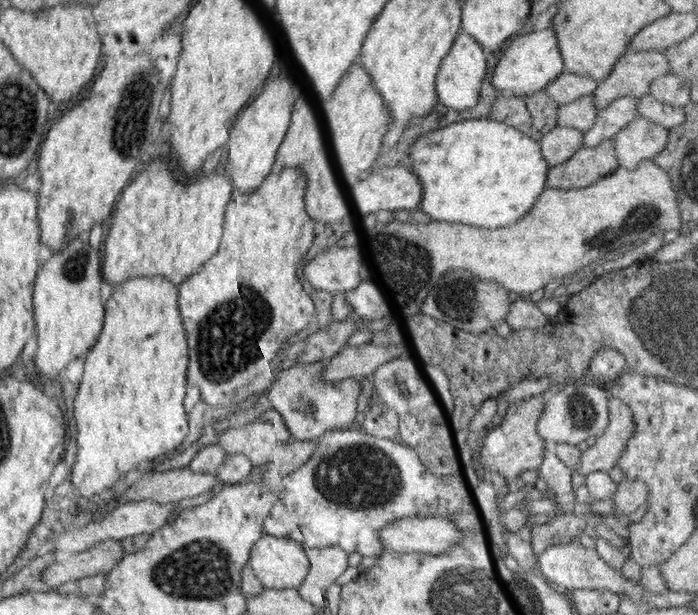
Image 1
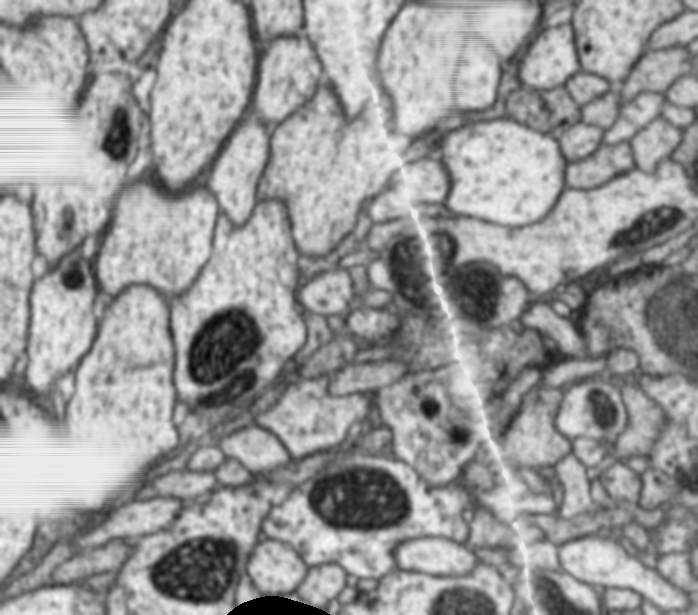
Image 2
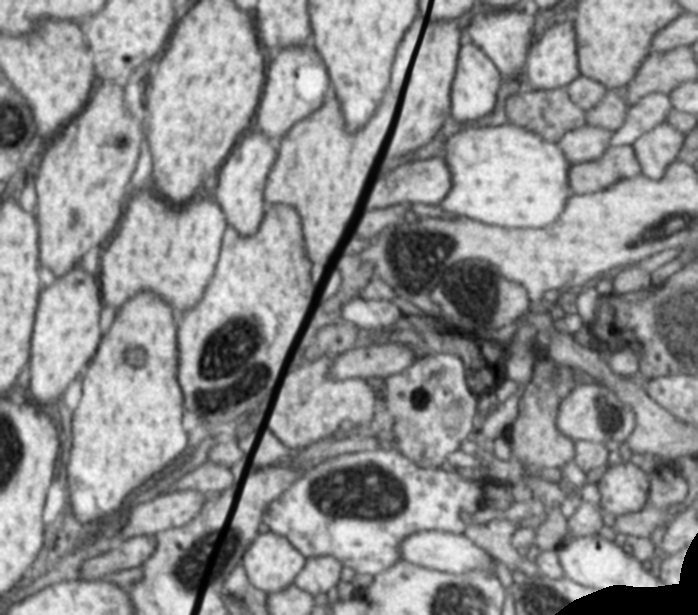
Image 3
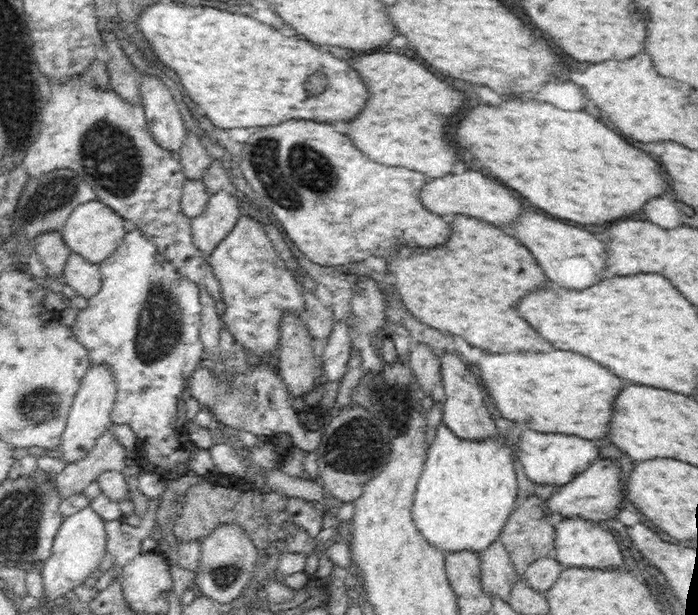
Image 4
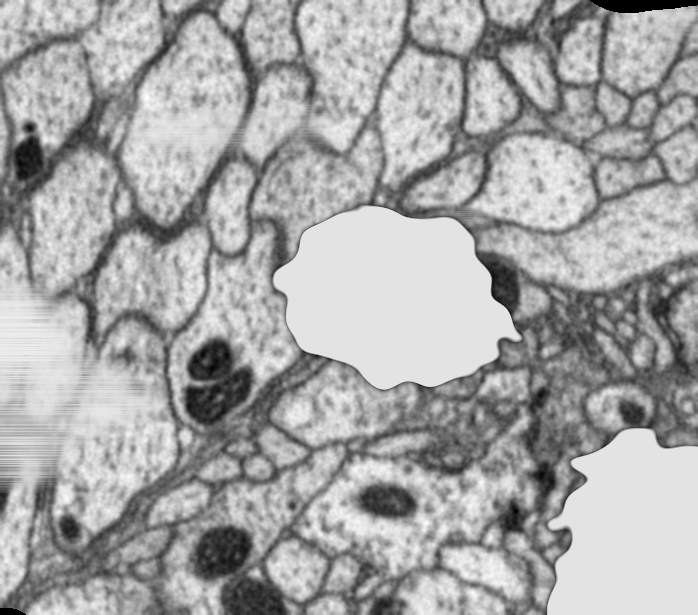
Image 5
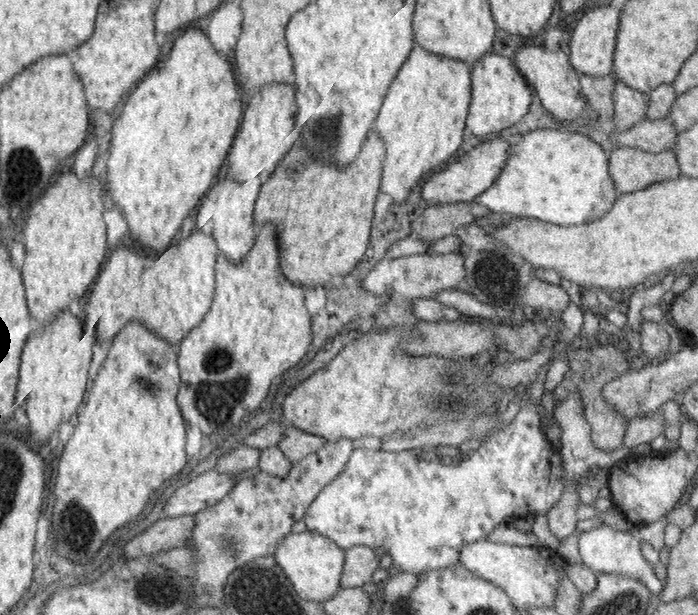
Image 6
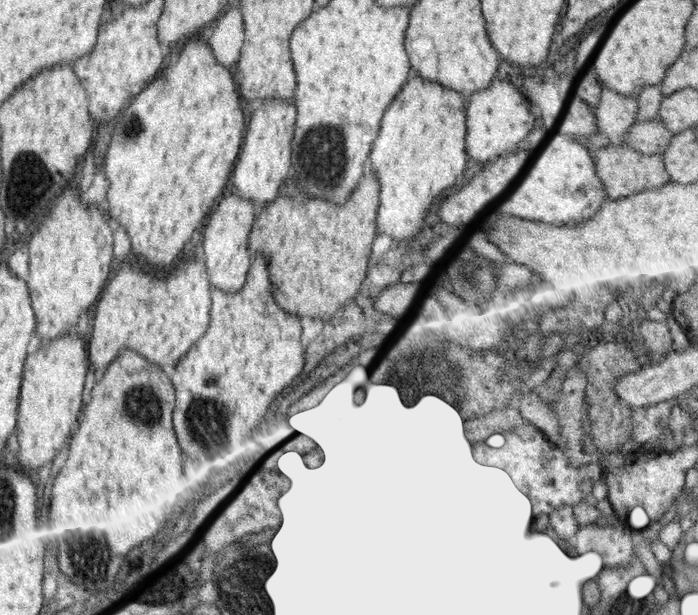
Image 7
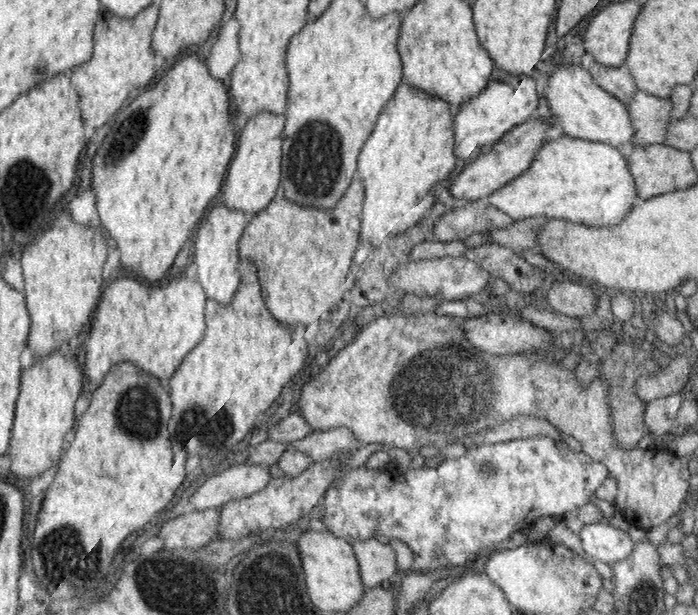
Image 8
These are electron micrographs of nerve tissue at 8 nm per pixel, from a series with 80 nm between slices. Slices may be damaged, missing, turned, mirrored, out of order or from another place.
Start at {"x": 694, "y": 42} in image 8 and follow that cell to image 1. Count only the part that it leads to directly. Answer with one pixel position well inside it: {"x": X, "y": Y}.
{"x": 594, "y": 27}

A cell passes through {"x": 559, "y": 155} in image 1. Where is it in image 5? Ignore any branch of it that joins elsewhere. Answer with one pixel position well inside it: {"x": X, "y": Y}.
{"x": 624, "y": 143}

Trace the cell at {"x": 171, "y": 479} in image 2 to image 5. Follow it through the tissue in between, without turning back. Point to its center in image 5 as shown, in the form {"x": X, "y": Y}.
{"x": 223, "y": 467}

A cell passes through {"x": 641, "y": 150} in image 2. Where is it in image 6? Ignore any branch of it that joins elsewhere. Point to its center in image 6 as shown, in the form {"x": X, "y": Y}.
{"x": 697, "y": 150}

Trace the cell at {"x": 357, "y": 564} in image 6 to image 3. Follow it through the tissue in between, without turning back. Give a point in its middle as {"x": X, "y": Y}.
{"x": 323, "y": 574}

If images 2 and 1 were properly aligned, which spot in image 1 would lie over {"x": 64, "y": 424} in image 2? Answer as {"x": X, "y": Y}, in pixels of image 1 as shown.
{"x": 72, "y": 422}

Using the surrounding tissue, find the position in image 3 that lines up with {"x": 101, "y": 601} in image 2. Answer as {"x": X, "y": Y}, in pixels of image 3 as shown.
{"x": 111, "y": 599}

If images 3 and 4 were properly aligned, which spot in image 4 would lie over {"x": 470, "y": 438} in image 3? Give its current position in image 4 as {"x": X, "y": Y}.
{"x": 209, "y": 428}

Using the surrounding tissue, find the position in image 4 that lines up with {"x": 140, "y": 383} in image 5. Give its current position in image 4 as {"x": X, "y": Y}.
{"x": 286, "y": 94}

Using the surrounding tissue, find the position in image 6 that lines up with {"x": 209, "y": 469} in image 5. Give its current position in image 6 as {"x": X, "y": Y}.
{"x": 216, "y": 462}

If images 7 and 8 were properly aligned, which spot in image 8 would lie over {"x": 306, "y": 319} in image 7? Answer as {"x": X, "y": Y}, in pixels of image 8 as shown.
{"x": 297, "y": 315}

